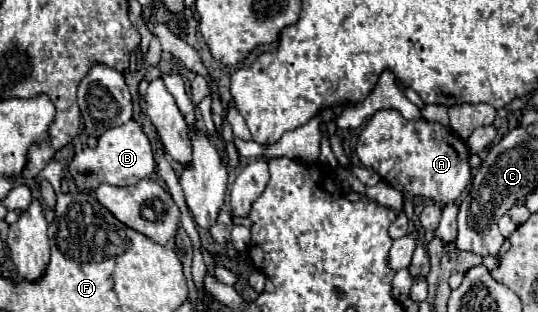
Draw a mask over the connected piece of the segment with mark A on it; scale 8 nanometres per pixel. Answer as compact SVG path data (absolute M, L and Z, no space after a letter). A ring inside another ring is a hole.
M393 108L379 110L367 120L367 124L359 136L359 142L357 142L357 156L365 168L373 168L387 184L391 184L399 192L409 194L409 196L423 196L441 206L455 202L471 180L469 150L465 146L465 140L455 136L455 132L451 128L447 128L439 122L429 122L425 118L417 120L417 122L405 120L399 114L399 110L393 110Z

